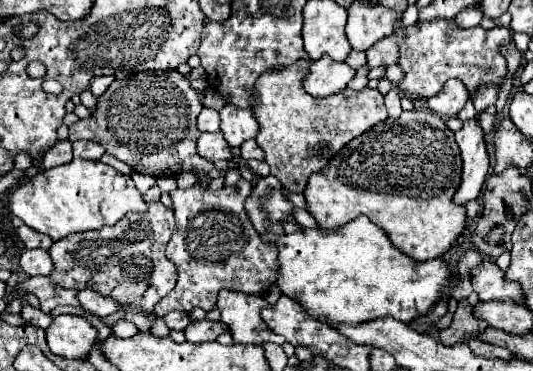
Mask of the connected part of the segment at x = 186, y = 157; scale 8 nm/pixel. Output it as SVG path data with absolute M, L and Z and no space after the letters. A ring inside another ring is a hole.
M154 71L134 73L128 79L116 79L102 97L96 99L96 107L90 119L70 125L70 141L90 139L100 143L106 153L130 165L136 173L152 177L170 177L186 171L194 171L200 183L208 183L208 173L214 163L202 159L194 143L200 135L196 119L202 111L198 93L190 87L188 79L178 71Z

